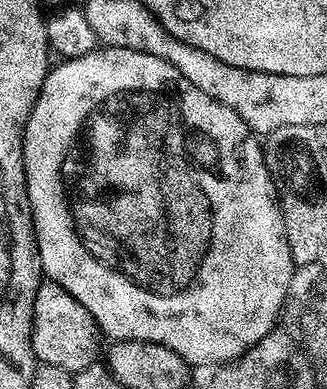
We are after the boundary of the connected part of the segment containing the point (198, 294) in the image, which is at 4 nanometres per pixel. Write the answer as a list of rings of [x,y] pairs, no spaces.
[[[96,47],[89,54],[65,59],[59,64],[62,65],[54,64],[45,77],[41,94],[25,125],[23,143],[25,182],[42,274],[59,283],[63,291],[71,291],[71,295],[91,311],[106,338],[159,343],[175,351],[190,367],[220,367],[236,361],[277,326],[295,268],[262,142],[231,107],[223,107],[223,103],[211,99],[211,95],[199,91],[199,87],[183,79],[171,63],[163,63],[163,59],[155,59],[155,55],[143,55],[143,51],[123,47]]]

